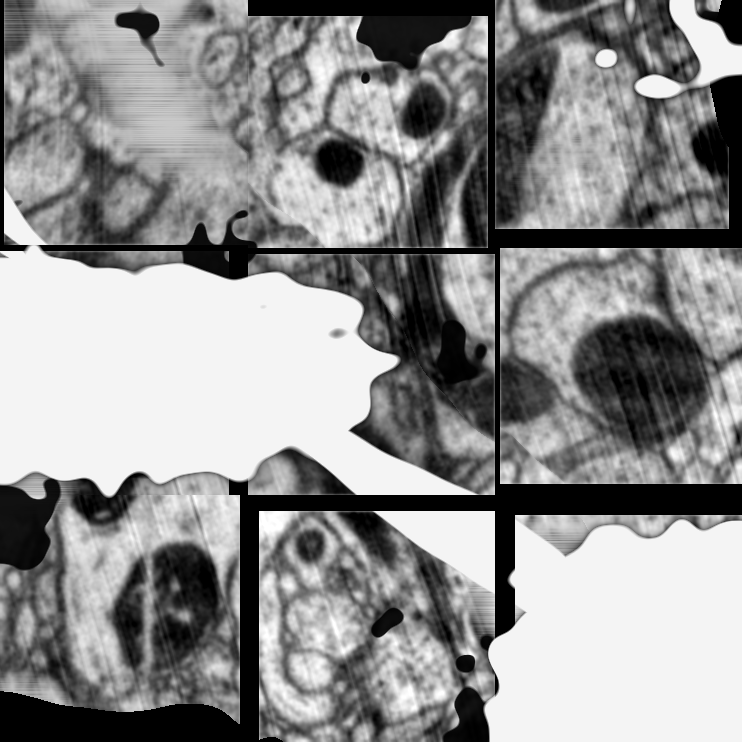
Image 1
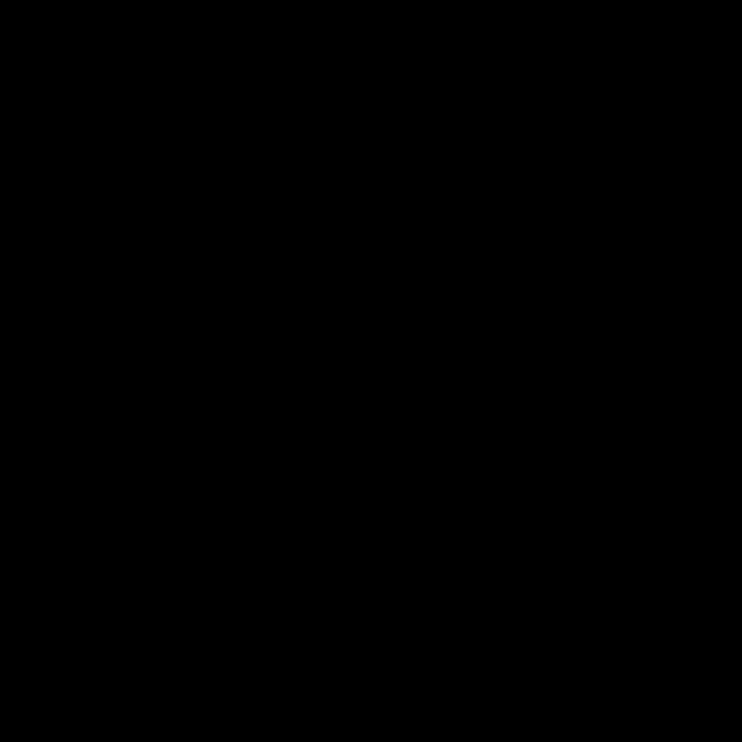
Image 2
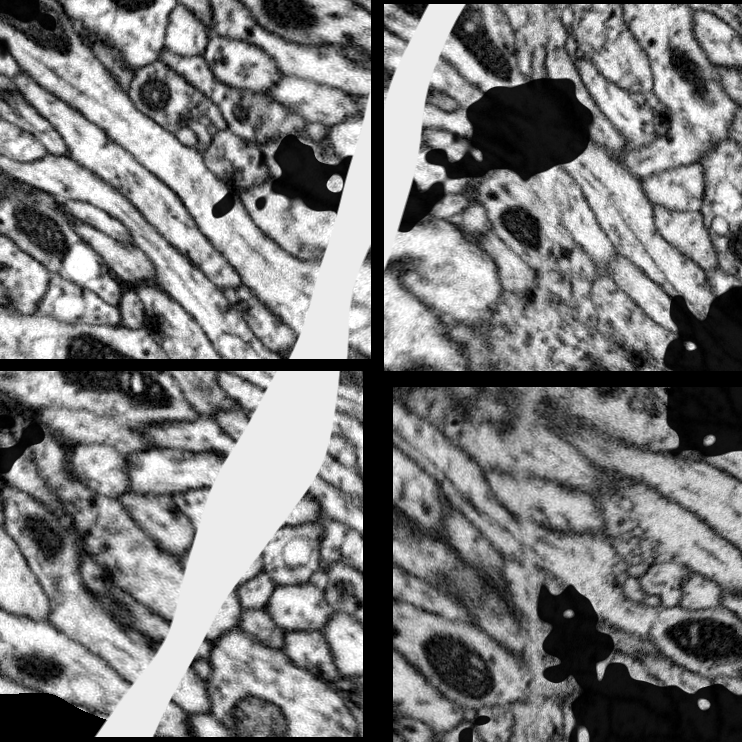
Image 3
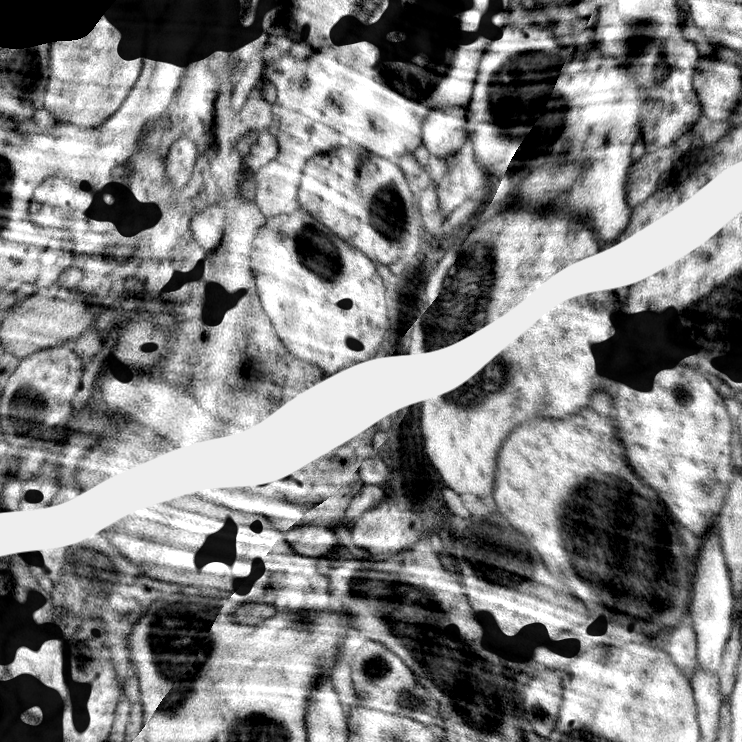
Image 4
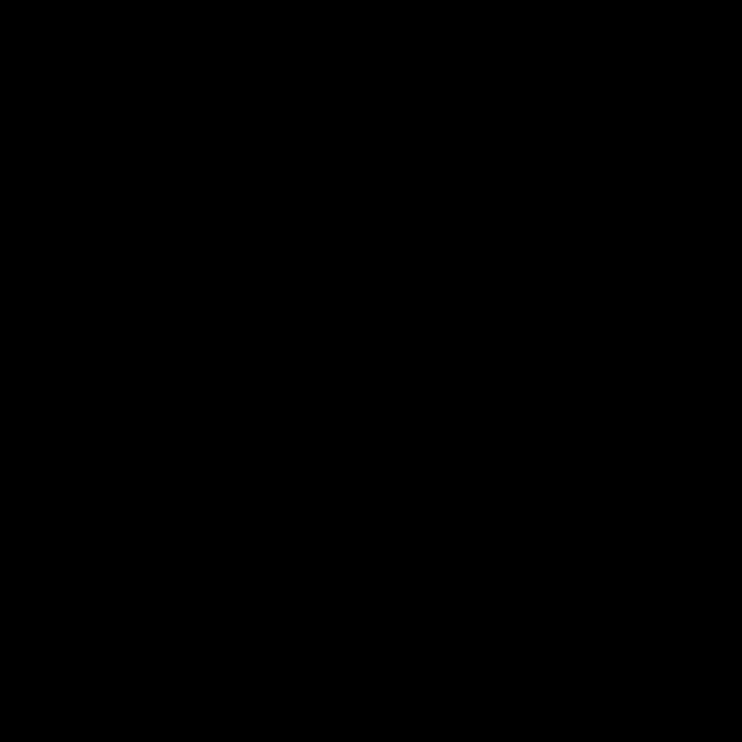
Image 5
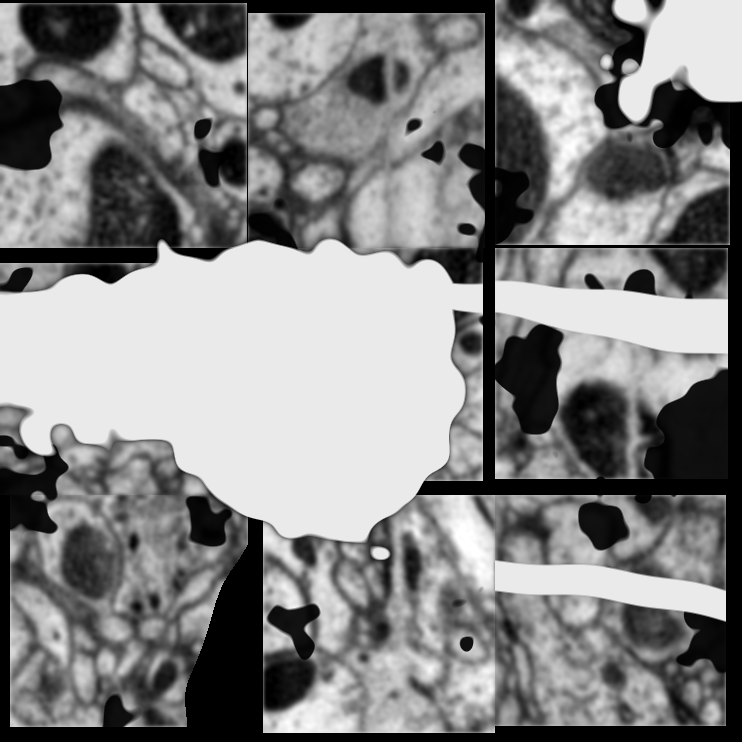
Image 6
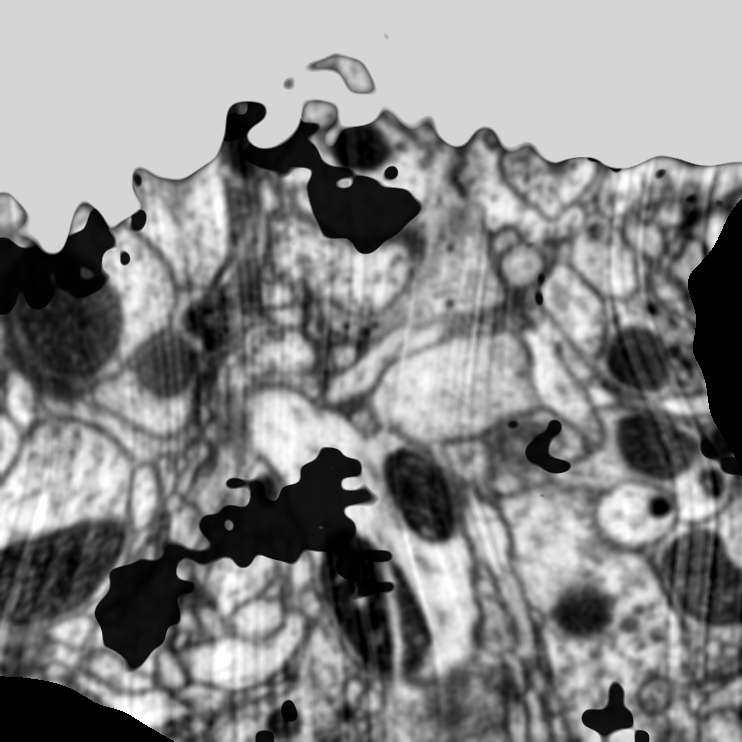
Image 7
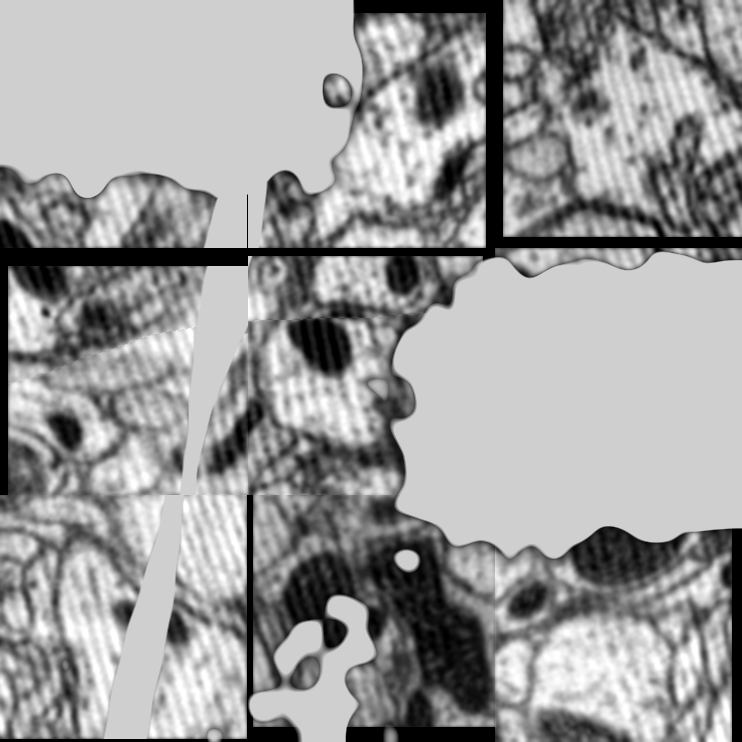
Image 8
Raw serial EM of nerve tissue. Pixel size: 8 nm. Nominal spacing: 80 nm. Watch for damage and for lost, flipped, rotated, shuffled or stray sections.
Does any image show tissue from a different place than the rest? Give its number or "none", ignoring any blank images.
3

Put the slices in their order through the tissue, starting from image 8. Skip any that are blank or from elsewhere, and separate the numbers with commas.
8, 6, 4, 1, 7

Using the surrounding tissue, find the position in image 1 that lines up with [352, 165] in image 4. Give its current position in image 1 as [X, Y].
[393, 88]

